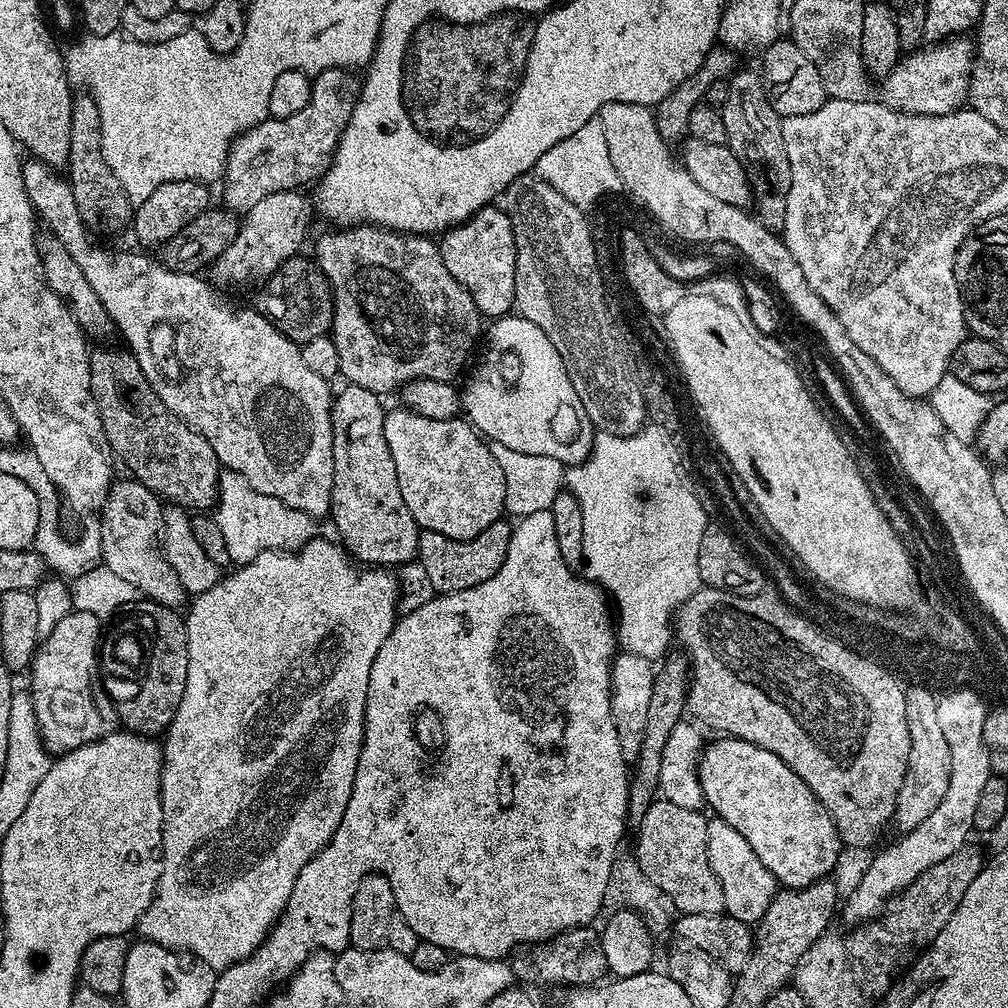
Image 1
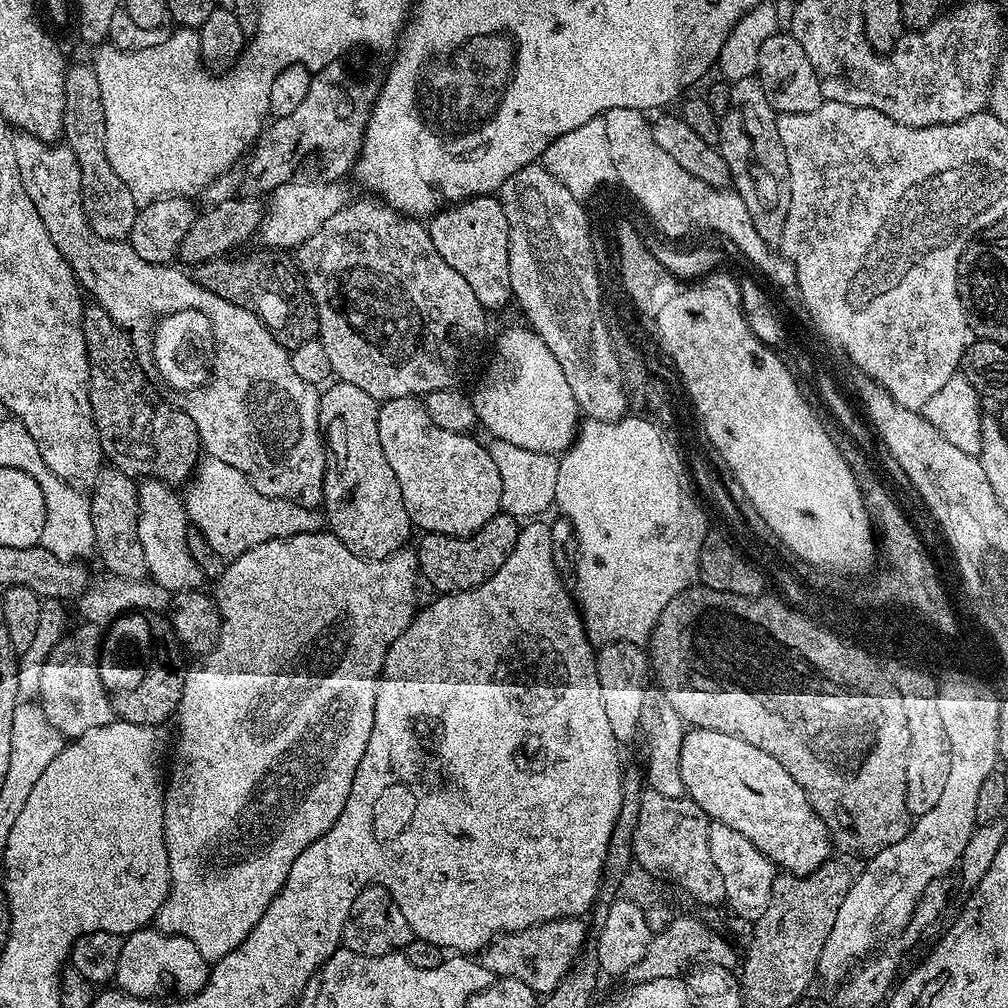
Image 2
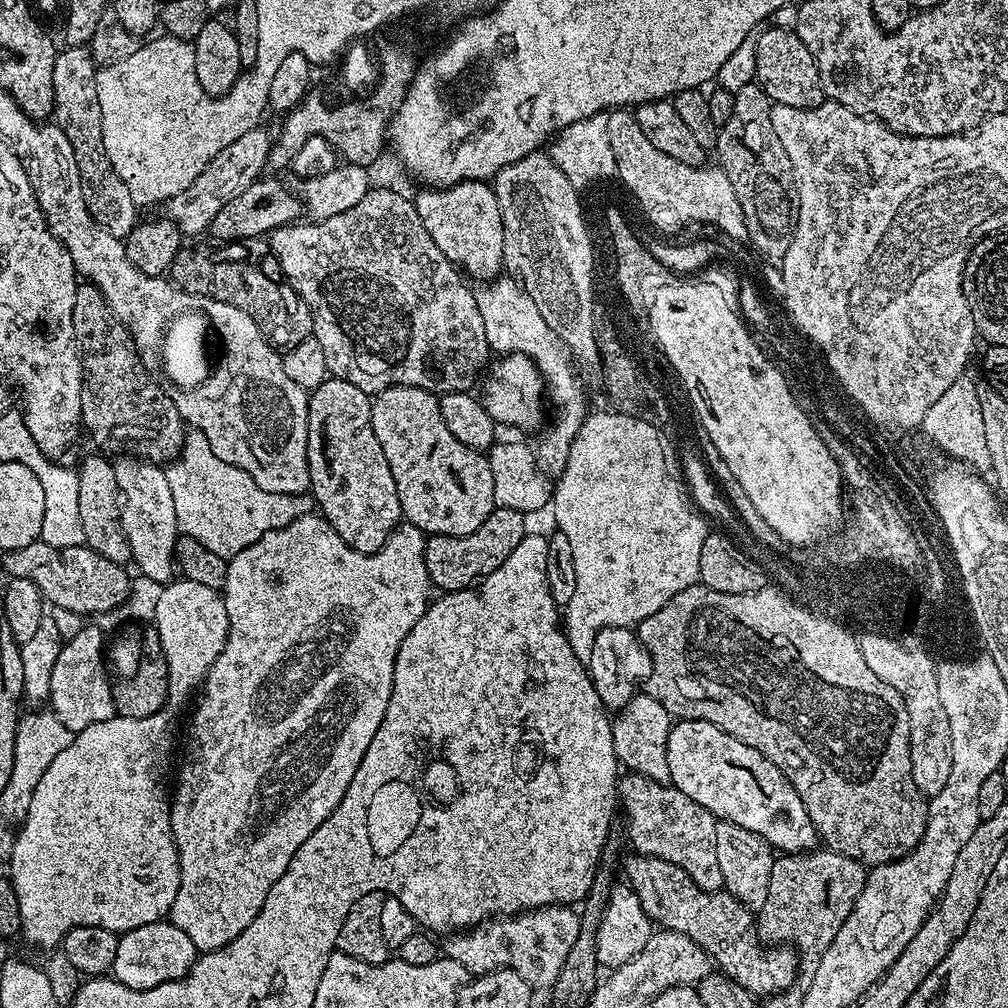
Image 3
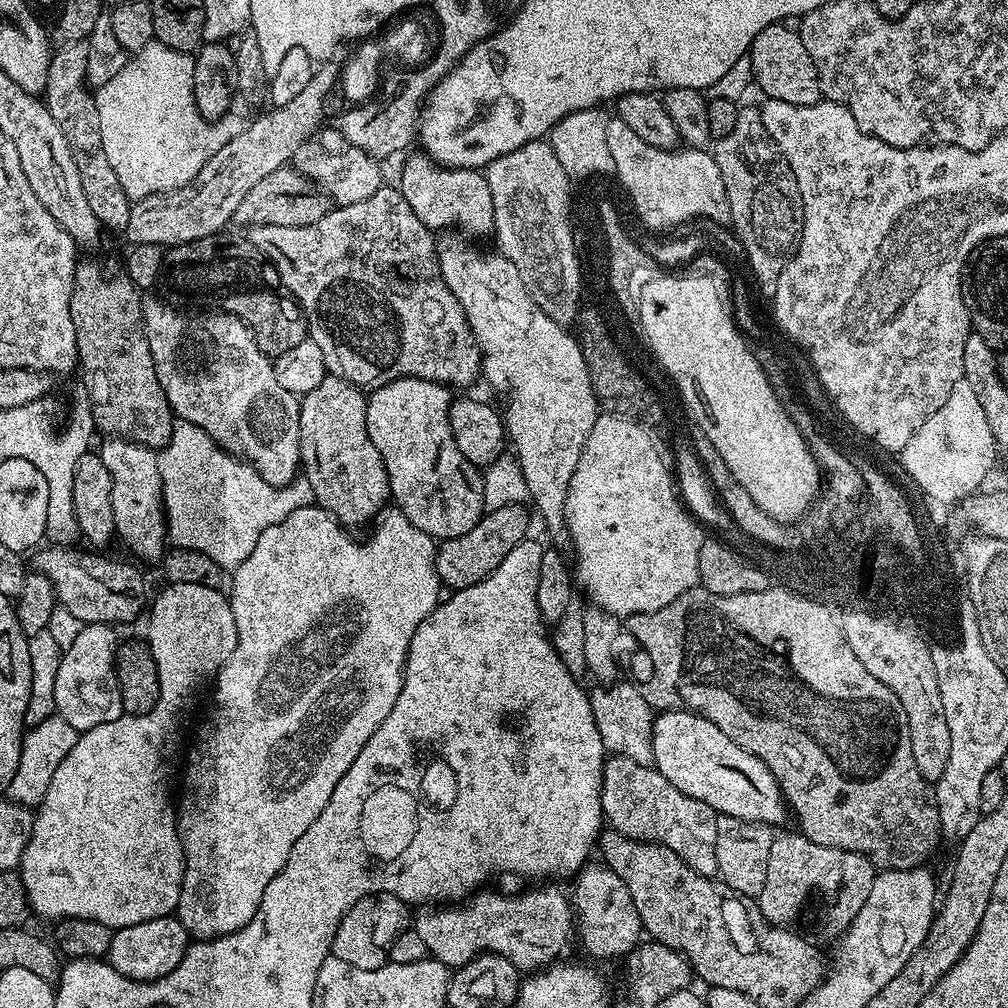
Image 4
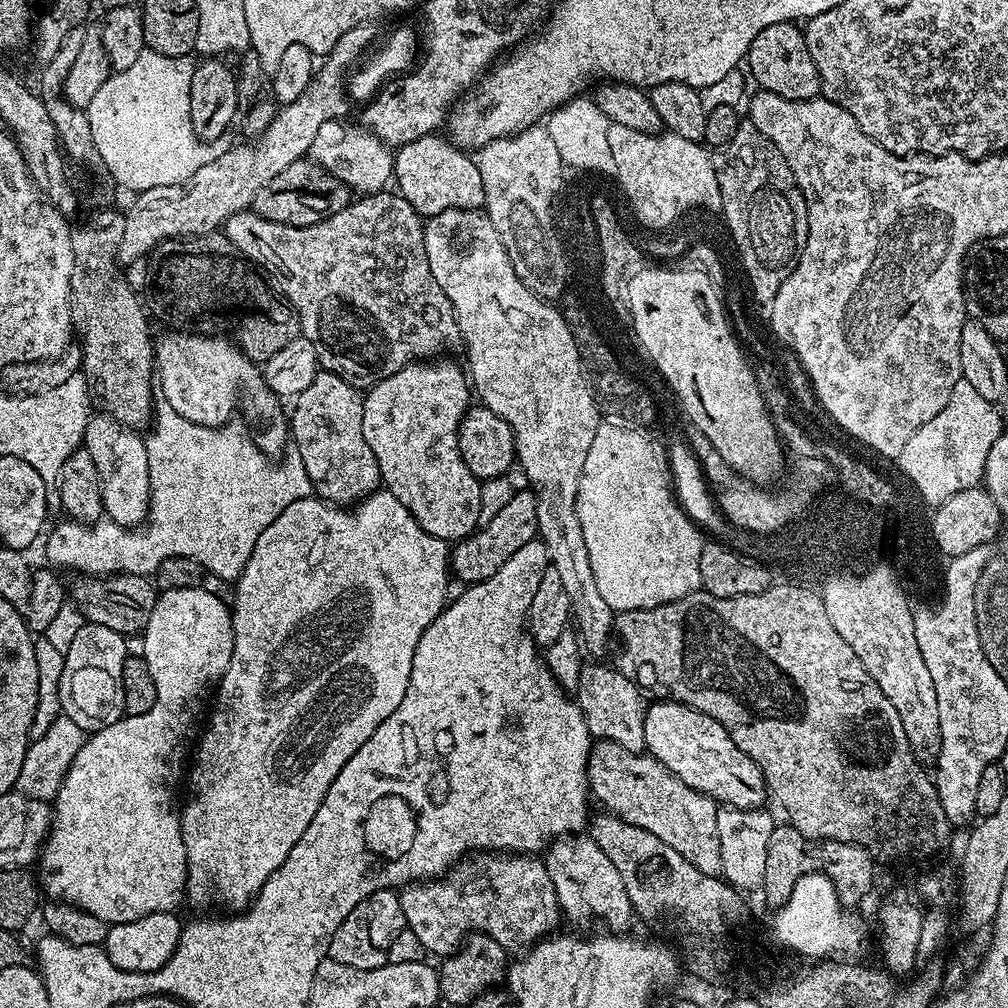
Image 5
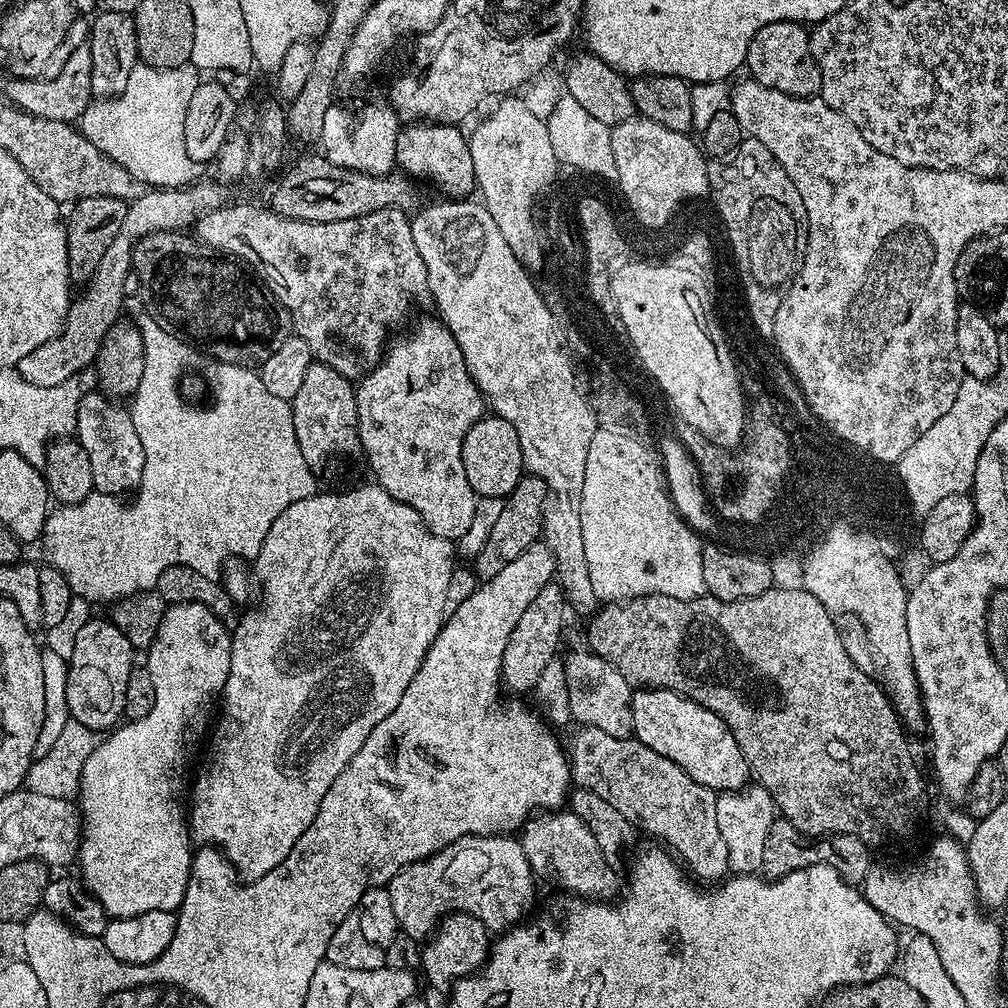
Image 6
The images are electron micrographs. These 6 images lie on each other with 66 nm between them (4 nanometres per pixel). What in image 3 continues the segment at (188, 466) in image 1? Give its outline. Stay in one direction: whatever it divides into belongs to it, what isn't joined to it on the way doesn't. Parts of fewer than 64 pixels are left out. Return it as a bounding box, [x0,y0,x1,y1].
[74,282,186,466]

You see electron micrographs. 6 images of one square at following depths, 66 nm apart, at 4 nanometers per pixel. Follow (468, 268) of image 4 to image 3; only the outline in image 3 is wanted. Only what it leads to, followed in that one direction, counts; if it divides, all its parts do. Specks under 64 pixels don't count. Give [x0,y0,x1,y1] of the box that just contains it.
[476,274,590,478]

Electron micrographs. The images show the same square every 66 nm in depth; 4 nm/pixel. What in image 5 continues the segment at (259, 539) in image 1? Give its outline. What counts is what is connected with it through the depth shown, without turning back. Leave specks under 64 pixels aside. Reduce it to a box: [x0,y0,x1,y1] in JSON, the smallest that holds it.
[43,403,313,582]

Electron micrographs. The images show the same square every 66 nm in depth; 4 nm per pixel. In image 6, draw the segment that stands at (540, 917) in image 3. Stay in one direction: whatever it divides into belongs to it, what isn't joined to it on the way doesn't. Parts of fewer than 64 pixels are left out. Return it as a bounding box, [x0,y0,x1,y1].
[386,834,538,942]

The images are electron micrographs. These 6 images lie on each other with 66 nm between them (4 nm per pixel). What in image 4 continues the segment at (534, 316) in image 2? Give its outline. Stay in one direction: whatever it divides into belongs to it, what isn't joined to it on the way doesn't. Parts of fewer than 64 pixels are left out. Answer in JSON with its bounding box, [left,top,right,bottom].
[484,140,584,325]

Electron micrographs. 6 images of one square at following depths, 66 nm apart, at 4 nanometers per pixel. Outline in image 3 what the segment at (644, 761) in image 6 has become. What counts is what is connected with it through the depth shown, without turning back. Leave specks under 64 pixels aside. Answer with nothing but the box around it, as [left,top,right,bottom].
[618,772,723,892]

